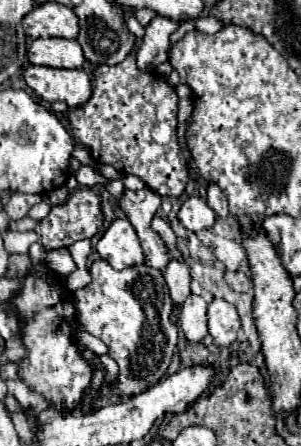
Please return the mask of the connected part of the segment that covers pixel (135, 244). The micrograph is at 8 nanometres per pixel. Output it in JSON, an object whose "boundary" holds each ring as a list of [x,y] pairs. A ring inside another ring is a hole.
{"boundary":[[[128,218],[114,220],[110,228],[104,232],[104,236],[100,238],[100,242],[96,244],[96,250],[100,258],[104,258],[116,270],[144,262],[138,236],[132,224],[128,222]]]}

